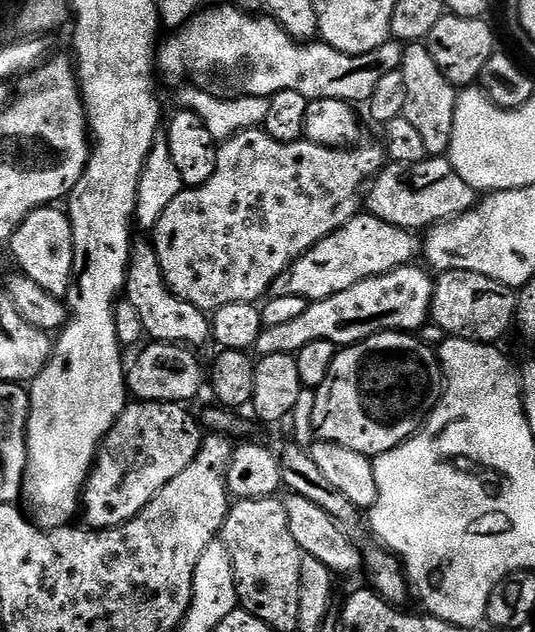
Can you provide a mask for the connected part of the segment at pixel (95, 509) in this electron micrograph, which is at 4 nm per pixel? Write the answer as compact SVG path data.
M127 402L110 432L103 437L82 489L80 515L93 530L107 531L109 527L120 527L136 517L172 477L184 473L184 469L192 465L204 431L199 420L195 416L194 420L186 410L181 403Z

